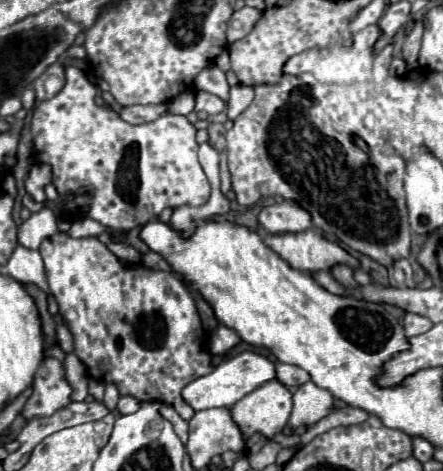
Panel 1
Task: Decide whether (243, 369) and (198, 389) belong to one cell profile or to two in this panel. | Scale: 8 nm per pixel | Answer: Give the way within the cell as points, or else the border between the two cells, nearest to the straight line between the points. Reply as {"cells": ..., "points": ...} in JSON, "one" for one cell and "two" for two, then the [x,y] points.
{"cells":"one","points":[[220,378]]}

